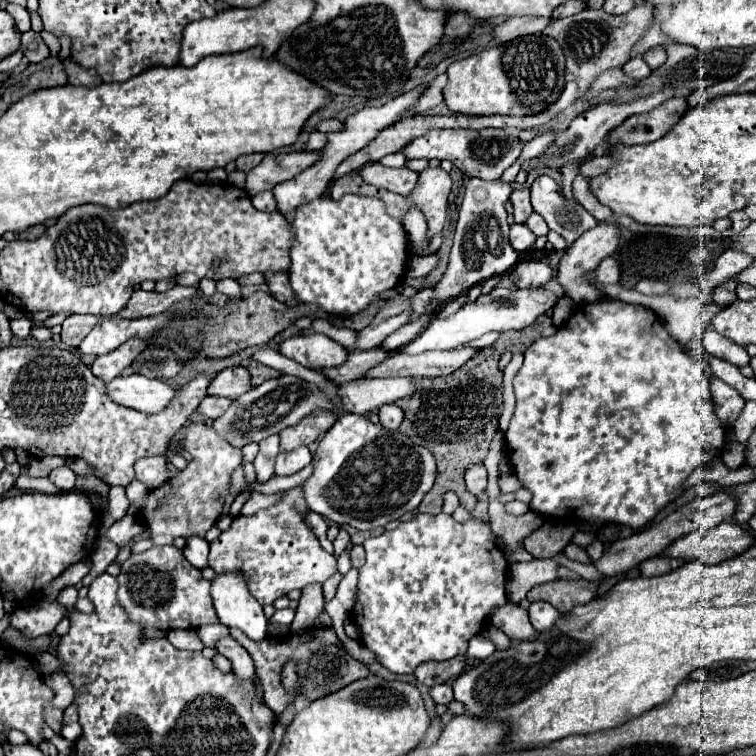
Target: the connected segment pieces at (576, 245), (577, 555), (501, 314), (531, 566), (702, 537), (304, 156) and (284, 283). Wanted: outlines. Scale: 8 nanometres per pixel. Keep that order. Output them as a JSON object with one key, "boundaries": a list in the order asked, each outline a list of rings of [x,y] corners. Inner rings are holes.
{"boundaries":[[[[601,222],[601,224],[597,224],[595,228],[591,228],[589,232],[583,232],[583,234],[579,236],[579,240],[573,242],[573,246],[563,254],[561,264],[559,264],[559,272],[557,272],[557,280],[559,280],[561,286],[565,288],[567,296],[573,298],[575,304],[591,304],[591,302],[603,300],[603,294],[601,294],[595,286],[589,286],[589,284],[581,278],[581,274],[583,274],[585,270],[597,268],[603,258],[611,256],[611,254],[617,250],[617,246],[619,246],[619,238],[621,238],[621,228],[619,228],[619,224],[615,224],[615,222]]],[[[569,544],[563,552],[565,552],[565,556],[569,556],[569,560],[581,562],[581,564],[589,564],[589,562],[591,562],[589,556],[587,556],[587,552],[585,552],[585,548],[579,548],[579,546],[575,546],[575,544]]],[[[497,286],[491,290],[491,294],[479,296],[475,302],[465,304],[459,308],[453,316],[449,318],[439,318],[433,316],[431,322],[423,328],[421,334],[417,334],[415,340],[399,348],[403,354],[421,354],[427,350],[449,350],[457,348],[465,342],[481,338],[485,332],[497,330],[497,332],[507,332],[507,330],[521,330],[525,326],[531,326],[539,314],[545,314],[551,306],[555,306],[555,294],[545,290],[545,288],[529,288],[529,290],[509,290],[503,286]]],[[[533,560],[533,562],[519,562],[509,568],[507,592],[513,602],[521,602],[533,586],[553,582],[555,580],[557,562],[549,560]]],[[[723,522],[717,528],[707,530],[707,532],[695,530],[691,534],[681,536],[659,556],[681,558],[685,562],[701,560],[707,566],[715,566],[715,564],[721,564],[723,560],[729,560],[741,554],[753,542],[755,538],[747,534],[743,528],[739,528],[733,522]]],[[[289,152],[289,154],[265,154],[257,168],[251,168],[245,180],[245,192],[255,196],[271,190],[275,184],[293,178],[301,170],[309,168],[317,160],[317,152]]],[[[267,272],[265,274],[265,284],[269,286],[269,292],[283,304],[287,306],[297,306],[297,298],[291,290],[291,284],[289,284],[289,276],[287,272]]]]}

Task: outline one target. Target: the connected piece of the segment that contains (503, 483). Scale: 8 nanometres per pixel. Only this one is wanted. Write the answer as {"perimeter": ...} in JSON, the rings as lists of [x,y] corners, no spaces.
{"perimeter":[[[513,472],[499,474],[497,482],[499,482],[499,488],[501,488],[501,492],[503,492],[503,494],[507,494],[507,492],[515,492],[515,490],[519,490],[519,488],[521,488],[521,482],[515,478],[515,474],[513,474]]]}

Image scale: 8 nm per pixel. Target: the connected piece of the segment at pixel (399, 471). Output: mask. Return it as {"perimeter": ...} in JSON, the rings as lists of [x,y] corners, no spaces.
{"perimeter":[[[341,414],[337,418],[325,438],[319,442],[313,464],[315,472],[303,484],[309,508],[335,524],[347,524],[357,530],[387,526],[389,522],[399,520],[403,514],[413,512],[435,482],[435,460],[427,448],[413,444],[401,432],[391,432],[375,426],[369,416],[361,414]]]}

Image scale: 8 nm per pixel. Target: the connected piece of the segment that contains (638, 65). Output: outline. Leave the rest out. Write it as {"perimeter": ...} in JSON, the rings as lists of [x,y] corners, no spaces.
{"perimeter":[[[631,58],[625,66],[623,66],[623,72],[635,80],[643,80],[645,76],[651,74],[651,68],[645,64],[645,60],[641,58]]]}

